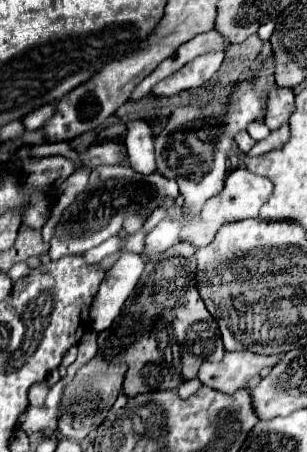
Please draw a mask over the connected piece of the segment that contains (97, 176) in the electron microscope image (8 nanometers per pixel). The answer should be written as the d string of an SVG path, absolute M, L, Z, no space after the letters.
M101 165L95 167L89 175L87 189L75 197L75 201L63 209L59 223L55 225L55 235L51 239L51 259L59 259L63 255L81 255L99 243L107 241L113 235L121 233L121 225L125 215L131 211L147 219L163 201L163 195L177 197L177 183L165 179L159 173L141 175L133 171L129 165Z

